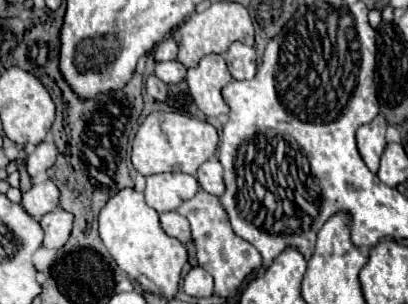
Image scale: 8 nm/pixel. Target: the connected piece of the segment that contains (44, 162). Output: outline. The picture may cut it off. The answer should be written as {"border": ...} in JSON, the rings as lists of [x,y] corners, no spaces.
{"border":[[[45,140],[35,146],[35,150],[27,158],[27,170],[31,176],[37,176],[39,172],[49,170],[57,160],[57,146],[53,140]]]}

